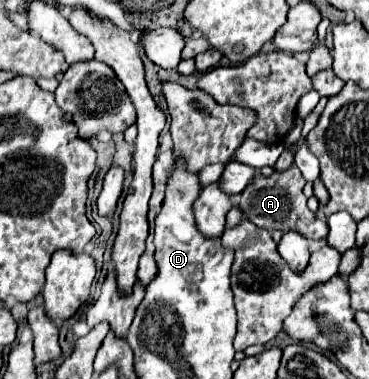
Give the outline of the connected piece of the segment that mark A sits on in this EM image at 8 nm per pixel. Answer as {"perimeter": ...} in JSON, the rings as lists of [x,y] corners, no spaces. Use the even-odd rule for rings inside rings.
{"perimeter":[[[292,165],[286,173],[274,173],[270,177],[256,177],[244,193],[238,197],[238,205],[244,211],[244,217],[262,229],[282,229],[282,231],[298,231],[306,239],[322,239],[328,235],[326,217],[322,213],[312,213],[306,207],[306,197],[302,193],[304,177],[296,165]]]}

